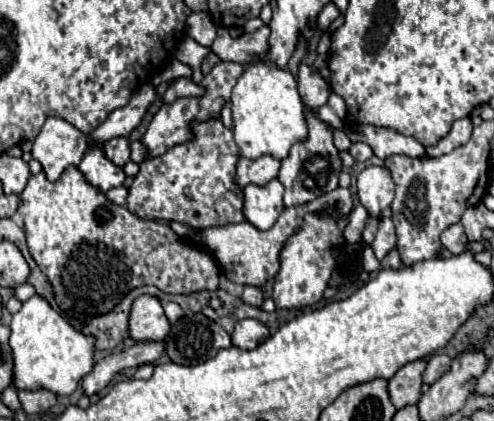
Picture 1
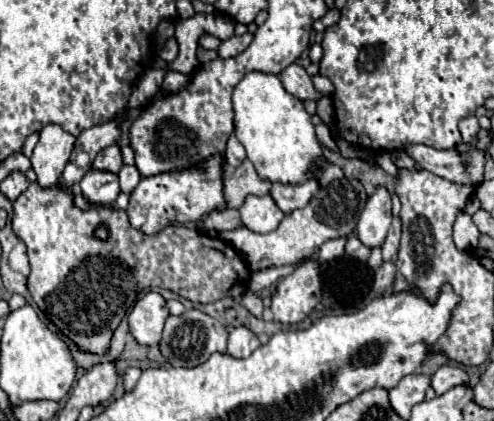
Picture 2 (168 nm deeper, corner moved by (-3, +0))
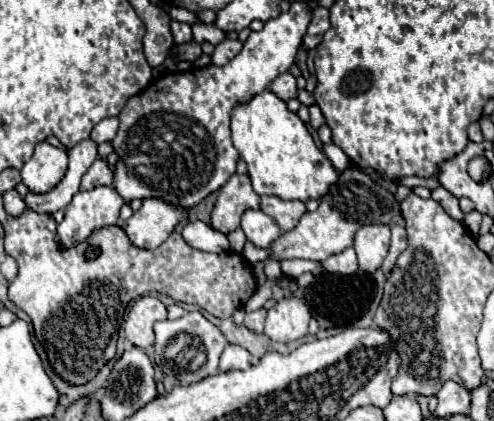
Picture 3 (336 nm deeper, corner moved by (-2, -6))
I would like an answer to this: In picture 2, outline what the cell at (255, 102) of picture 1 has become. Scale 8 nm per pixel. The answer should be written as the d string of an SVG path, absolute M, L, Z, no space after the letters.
M260 72L246 74L234 88L232 100L236 112L236 138L246 148L248 160L254 164L262 180L302 184L318 172L318 162L324 156L322 146L314 134L310 114L296 96L284 90L278 76Z

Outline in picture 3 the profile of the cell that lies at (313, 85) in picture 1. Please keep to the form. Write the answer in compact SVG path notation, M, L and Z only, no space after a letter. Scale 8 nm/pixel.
M285 72L285 74L281 74L281 76L277 76L273 82L271 82L271 86L269 86L269 90L273 92L273 94L277 94L281 100L293 100L293 98L297 98L297 80L295 80L295 76L293 74L289 74L289 72Z

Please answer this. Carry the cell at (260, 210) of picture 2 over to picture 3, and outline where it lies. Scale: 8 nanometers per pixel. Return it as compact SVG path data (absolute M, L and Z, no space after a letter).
M247 210L241 218L241 228L247 240L259 248L269 248L269 244L281 236L277 222L261 210Z

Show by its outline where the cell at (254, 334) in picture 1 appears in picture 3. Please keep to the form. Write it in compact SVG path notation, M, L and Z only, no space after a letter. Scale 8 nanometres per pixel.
M227 344L227 348L221 354L221 362L219 362L219 370L247 370L251 366L251 352L247 352L247 348L239 346L239 344Z

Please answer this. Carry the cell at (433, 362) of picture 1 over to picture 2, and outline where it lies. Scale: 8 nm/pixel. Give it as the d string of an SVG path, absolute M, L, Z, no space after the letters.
M442 366L432 376L432 388L436 390L438 396L442 396L454 386L466 386L466 384L470 384L470 376L458 366Z

